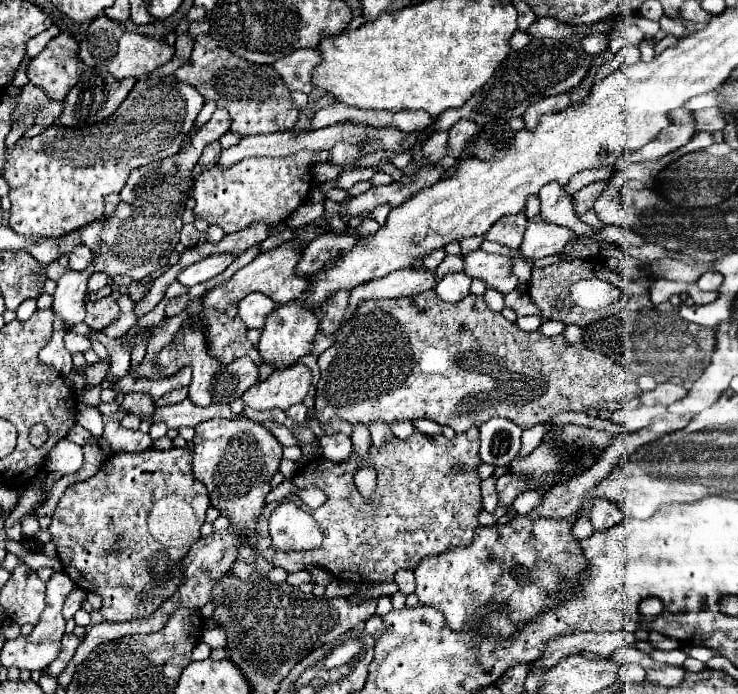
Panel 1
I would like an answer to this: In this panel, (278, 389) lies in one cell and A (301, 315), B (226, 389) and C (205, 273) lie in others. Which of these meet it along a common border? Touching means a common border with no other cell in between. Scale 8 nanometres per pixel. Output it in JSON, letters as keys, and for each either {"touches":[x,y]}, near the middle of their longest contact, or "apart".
{"A":{"touches":[286,367]},"B":{"touches":[248,387]},"C":"apart"}

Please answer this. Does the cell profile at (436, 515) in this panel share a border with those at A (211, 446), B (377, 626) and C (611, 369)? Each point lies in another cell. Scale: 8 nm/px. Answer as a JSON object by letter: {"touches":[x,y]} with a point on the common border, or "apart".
{"A":{"touches":[256,526]},"B":"apart","C":{"touches":[467,430]}}

